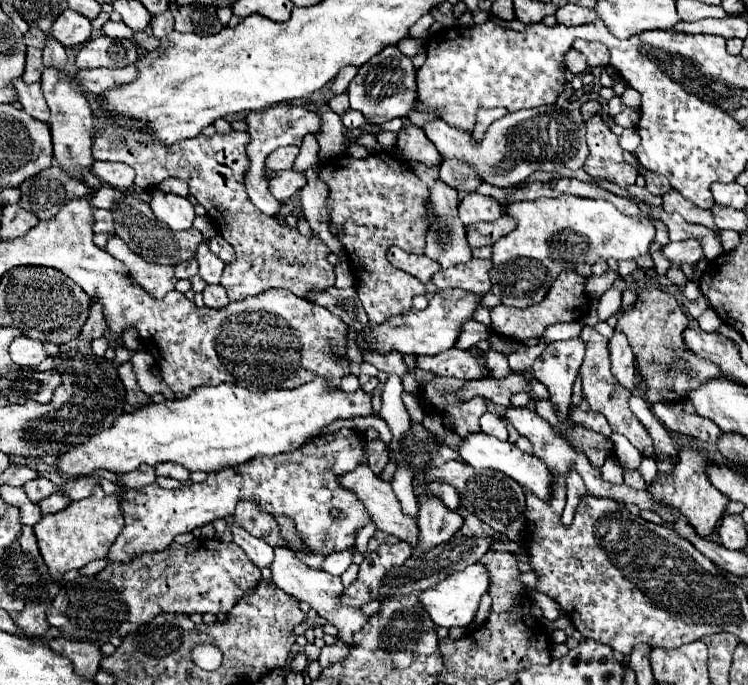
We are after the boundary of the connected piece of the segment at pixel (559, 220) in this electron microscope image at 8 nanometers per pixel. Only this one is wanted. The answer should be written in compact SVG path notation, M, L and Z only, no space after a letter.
M560 195L558 199L536 199L536 201L520 201L512 203L506 207L508 215L518 219L518 227L510 233L498 239L492 245L492 271L490 271L490 281L492 281L492 293L510 307L530 307L540 303L548 289L552 287L554 279L568 269L576 269L576 265L594 265L598 259L634 259L640 269L648 271L654 269L652 257L650 257L650 245L654 241L656 229L650 217L626 217L622 215L614 205L606 201L596 201L596 199L582 199L574 195Z

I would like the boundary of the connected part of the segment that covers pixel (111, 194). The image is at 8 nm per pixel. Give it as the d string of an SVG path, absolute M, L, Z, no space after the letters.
M100 187L98 191L96 191L96 195L94 195L94 199L92 199L92 203L94 203L94 207L96 209L110 209L120 197L122 197L124 193L122 191L118 191L118 189L112 189L112 187Z

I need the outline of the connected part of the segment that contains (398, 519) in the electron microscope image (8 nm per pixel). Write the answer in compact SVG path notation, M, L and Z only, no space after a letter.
M360 465L356 471L342 475L342 477L340 477L340 483L342 483L342 487L346 487L346 489L350 489L350 491L354 491L354 493L358 495L358 499L364 503L364 507L368 509L368 513L372 515L372 519L374 519L374 523L376 523L376 527L378 527L380 531L392 533L392 535L400 537L402 541L410 543L412 547L418 545L418 525L416 525L416 519L410 519L410 515L406 515L406 513L402 511L402 507L400 507L394 491L392 491L392 487L390 487L390 483L380 481L380 479L372 473L372 469L370 469L368 465Z

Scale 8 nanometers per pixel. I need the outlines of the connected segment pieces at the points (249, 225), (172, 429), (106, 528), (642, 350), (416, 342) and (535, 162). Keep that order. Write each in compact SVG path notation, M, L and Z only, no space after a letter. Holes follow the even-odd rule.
M106 125L102 135L96 137L92 155L96 161L126 163L136 171L134 185L150 189L160 185L168 177L178 177L188 183L190 193L206 207L208 217L214 221L218 233L234 247L236 261L224 267L222 287L230 301L242 301L246 297L264 293L266 289L280 287L306 299L310 291L324 291L334 285L334 265L330 265L330 249L318 235L302 235L296 227L282 225L270 215L258 211L244 187L244 173L248 169L246 145L250 135L246 131L230 131L228 135L198 135L182 139L170 147L162 145L154 135L144 129L130 129L120 125Z
M314 379L296 389L254 393L232 383L216 387L196 387L188 397L150 403L138 411L122 413L112 427L96 431L82 443L58 455L56 469L66 475L90 475L96 469L130 473L142 463L156 465L172 461L188 471L218 471L240 465L256 455L278 455L298 449L308 437L336 419L356 419L372 415L372 399L362 389L344 393L328 389L324 379Z
M100 485L92 489L92 495L80 501L72 501L66 509L46 515L36 523L36 539L40 555L48 567L48 573L54 581L60 581L62 575L70 569L82 569L90 561L104 559L110 545L124 527L120 501L116 495L106 495Z
M648 285L638 293L636 303L620 313L622 315L618 315L616 329L626 335L634 351L640 375L648 383L646 399L652 405L658 401L682 401L688 387L688 377L690 383L706 383L706 379L718 377L730 379L716 363L710 363L708 359L698 359L698 355L694 355L686 347L686 343L682 343L682 331L688 327L688 317L678 299L668 291ZM666 367L670 367L670 375L666 375Z
M446 289L432 295L428 307L424 311L410 309L406 315L398 315L390 319L390 323L382 323L382 327L366 327L358 333L356 345L362 351L378 351L386 355L386 351L398 351L400 355L438 355L446 349L452 349L458 335L460 325L472 319L472 313L478 309L480 295L464 293L462 289Z
M536 107L508 113L488 127L482 143L474 143L470 135L450 127L444 119L432 119L422 129L442 157L468 161L486 183L500 189L524 183L534 171L556 171L558 167L582 169L588 157L586 127L580 111L564 111L562 107Z

